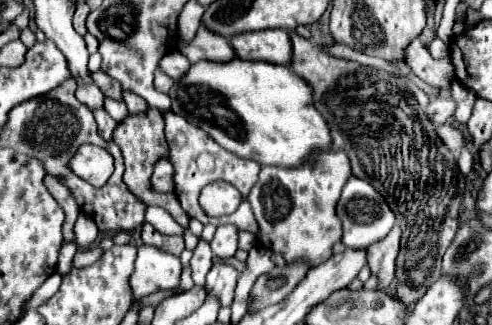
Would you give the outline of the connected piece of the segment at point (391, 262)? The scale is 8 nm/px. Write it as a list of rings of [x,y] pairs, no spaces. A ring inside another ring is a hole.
[[[394,226],[392,232],[382,240],[382,244],[374,244],[374,248],[368,248],[368,268],[370,272],[380,280],[378,288],[384,290],[392,284],[394,272],[396,272],[396,256],[400,250],[400,228]]]

